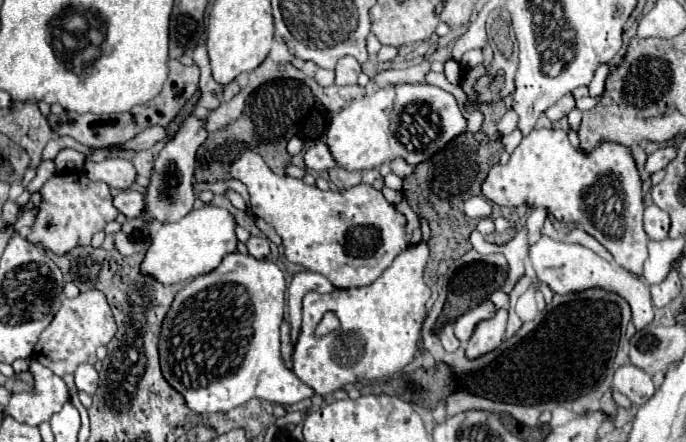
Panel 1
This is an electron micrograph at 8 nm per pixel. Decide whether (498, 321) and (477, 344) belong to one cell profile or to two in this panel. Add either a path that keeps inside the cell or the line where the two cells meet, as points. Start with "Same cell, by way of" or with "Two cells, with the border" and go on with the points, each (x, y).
Same cell, by way of (486, 332)

